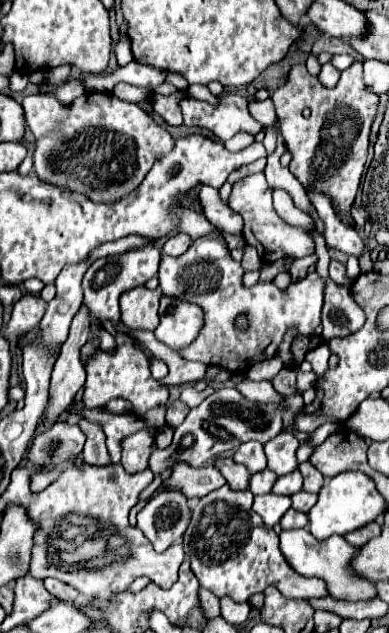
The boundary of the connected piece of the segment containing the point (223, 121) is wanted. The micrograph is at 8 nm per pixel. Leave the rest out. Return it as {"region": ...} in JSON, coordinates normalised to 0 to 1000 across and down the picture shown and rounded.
{"region":[[[607,148],[566,152],[566,167],[473,152],[463,158],[478,199],[514,199],[545,205],[566,221],[586,221],[612,209],[663,212],[679,199],[658,193],[638,177],[638,158]]]}

